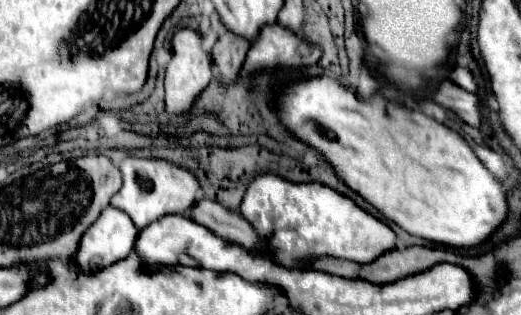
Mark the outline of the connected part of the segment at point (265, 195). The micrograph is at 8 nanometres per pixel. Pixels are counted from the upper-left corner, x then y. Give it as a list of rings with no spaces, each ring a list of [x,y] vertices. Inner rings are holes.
[[[261,175],[249,185],[241,203],[241,215],[251,221],[263,239],[267,239],[275,253],[273,261],[295,269],[301,269],[299,261],[323,255],[369,263],[379,255],[393,251],[397,245],[395,233],[383,221],[365,213],[349,197],[319,183],[291,183],[277,175]]]

